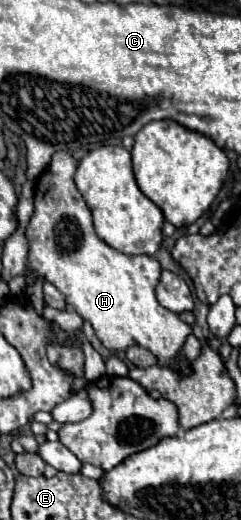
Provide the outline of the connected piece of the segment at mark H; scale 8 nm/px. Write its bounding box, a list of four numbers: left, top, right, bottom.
[26,152,192,372]

